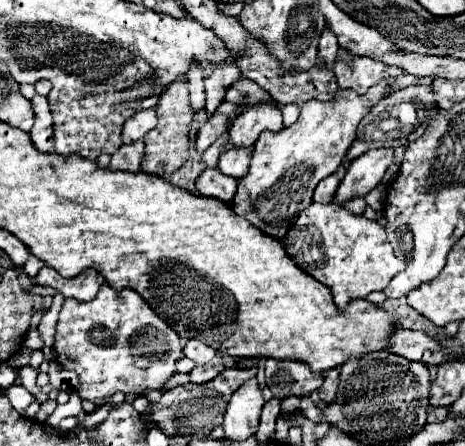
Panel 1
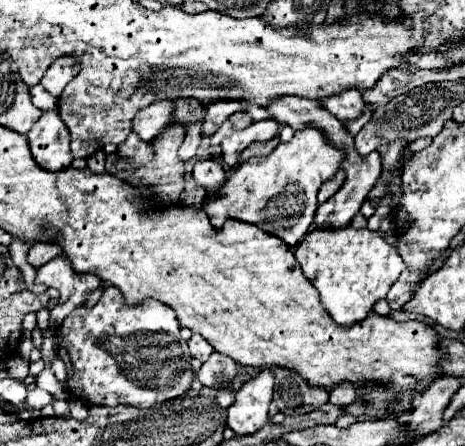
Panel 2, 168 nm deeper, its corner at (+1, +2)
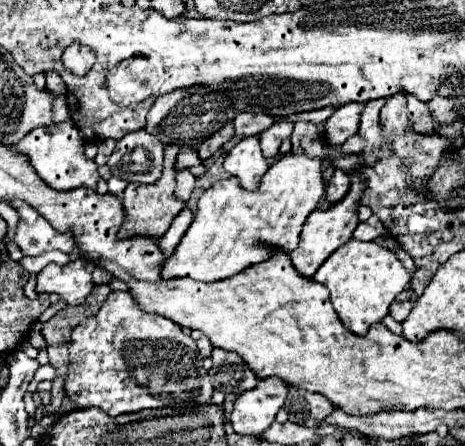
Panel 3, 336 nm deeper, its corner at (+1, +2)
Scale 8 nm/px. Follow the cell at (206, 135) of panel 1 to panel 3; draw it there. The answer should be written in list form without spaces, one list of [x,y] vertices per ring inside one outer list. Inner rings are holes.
[[[241,112],[237,114],[233,126],[235,126],[235,136],[237,138],[247,138],[247,136],[255,136],[261,134],[263,130],[267,130],[269,126],[273,126],[275,118],[267,116],[267,114],[251,114],[251,112]]]

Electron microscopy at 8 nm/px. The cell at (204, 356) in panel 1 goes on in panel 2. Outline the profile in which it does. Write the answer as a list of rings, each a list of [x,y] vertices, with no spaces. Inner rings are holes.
[[[193,334],[187,344],[189,344],[189,350],[191,350],[191,356],[199,358],[201,362],[205,362],[211,356],[211,352],[213,352],[213,346],[199,334]]]

